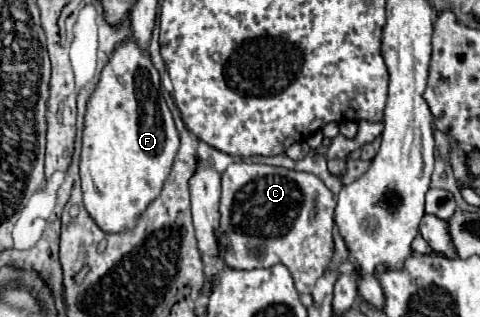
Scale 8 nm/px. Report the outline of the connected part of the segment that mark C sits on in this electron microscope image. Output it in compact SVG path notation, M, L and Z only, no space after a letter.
M235 161L221 175L221 199L219 199L219 245L221 261L231 269L257 269L283 263L293 279L299 293L311 293L317 279L325 273L333 257L333 211L335 195L325 183L303 171L285 167L273 167L253 161Z

